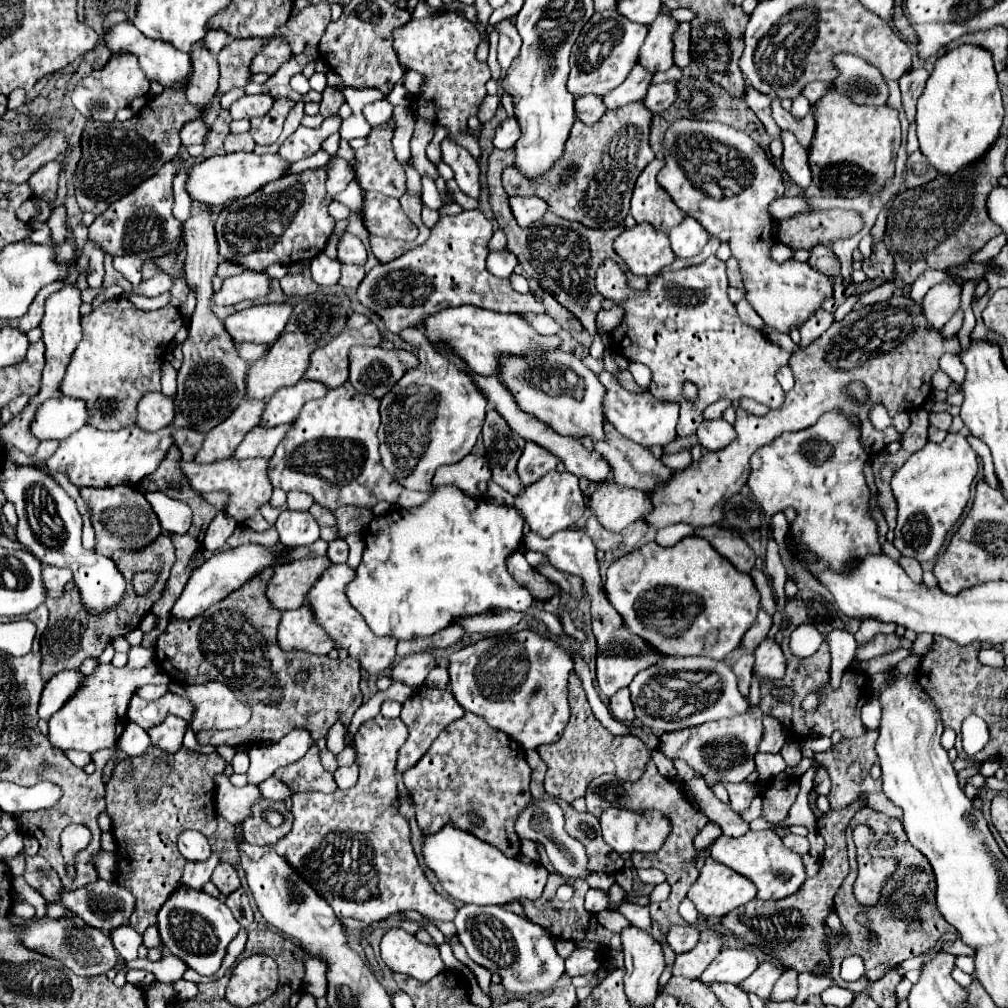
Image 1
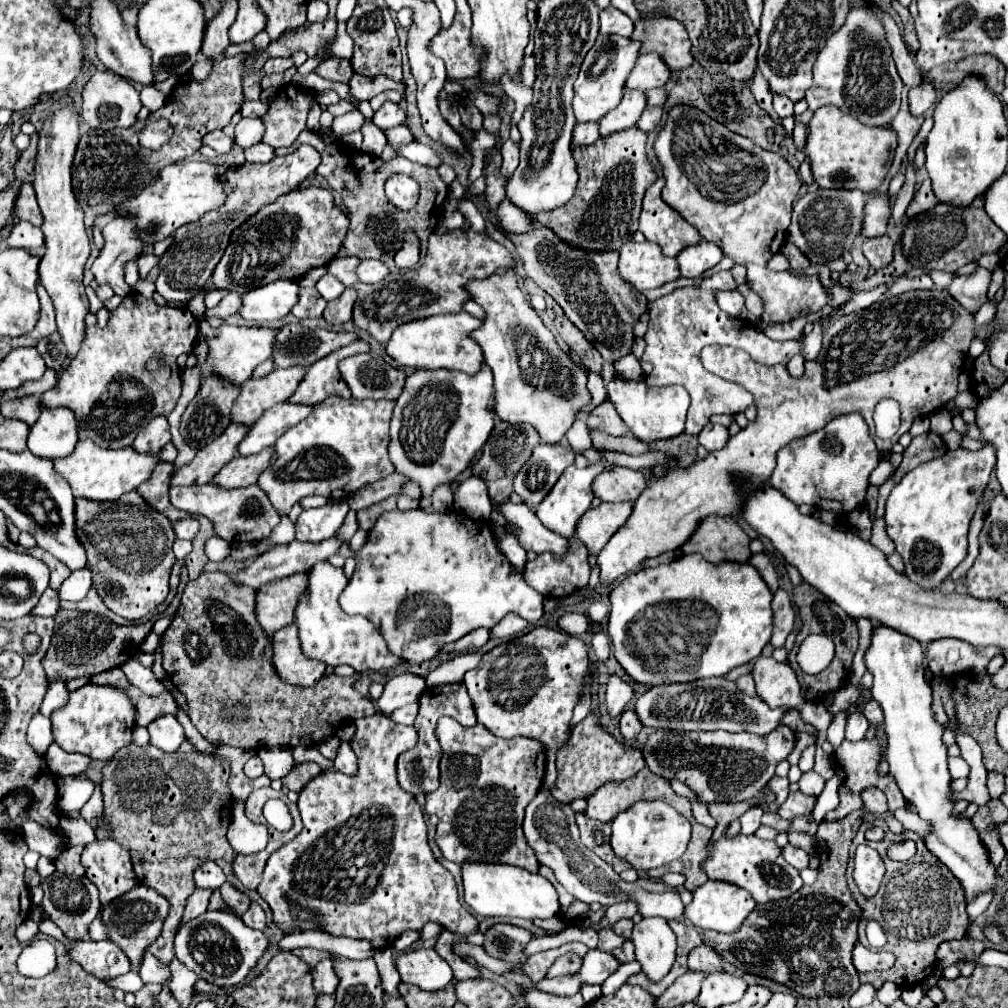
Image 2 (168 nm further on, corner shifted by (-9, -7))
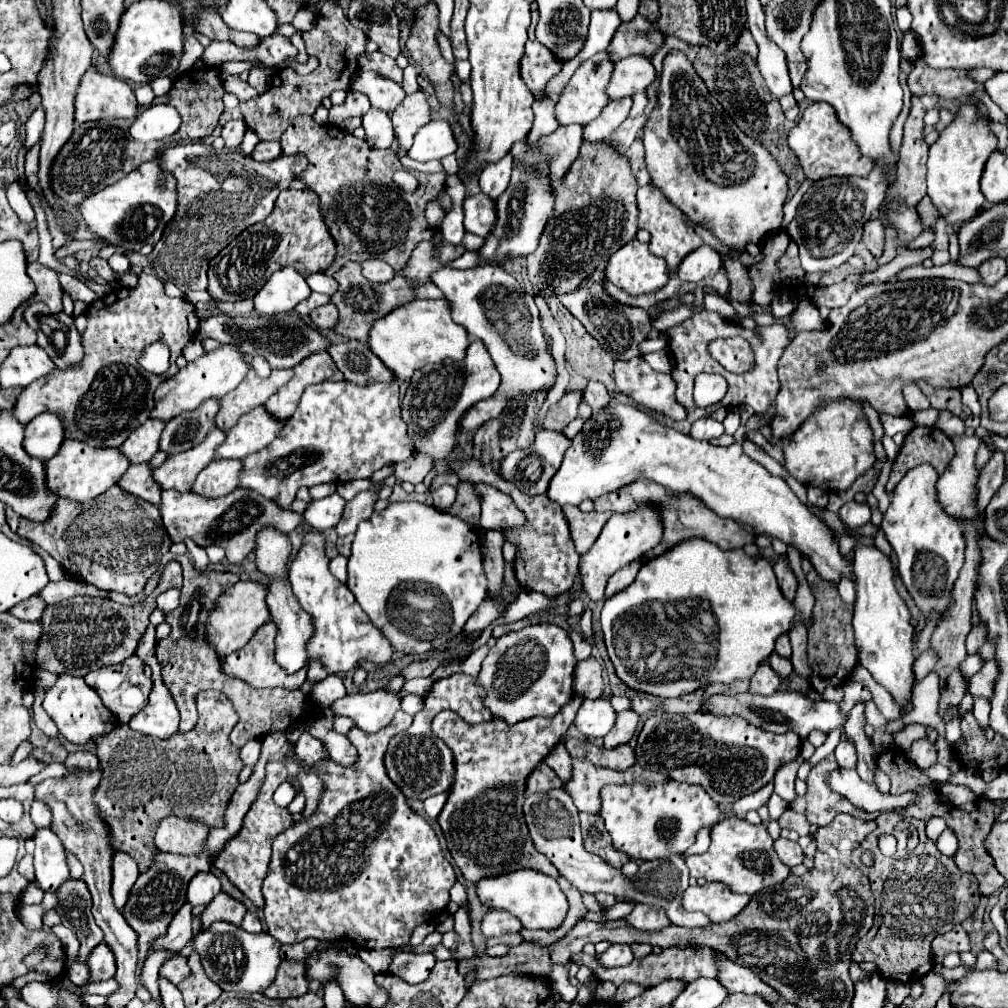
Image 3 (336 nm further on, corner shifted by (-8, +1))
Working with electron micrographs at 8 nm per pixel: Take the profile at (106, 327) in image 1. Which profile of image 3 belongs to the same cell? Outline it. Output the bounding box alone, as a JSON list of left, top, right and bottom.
[15,274,197,448]

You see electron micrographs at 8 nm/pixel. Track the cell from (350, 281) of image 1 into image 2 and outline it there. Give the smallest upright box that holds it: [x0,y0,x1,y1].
[322,288,356,326]

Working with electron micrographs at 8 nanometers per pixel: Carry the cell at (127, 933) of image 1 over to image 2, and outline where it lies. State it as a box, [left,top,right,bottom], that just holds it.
[138,952,172,986]

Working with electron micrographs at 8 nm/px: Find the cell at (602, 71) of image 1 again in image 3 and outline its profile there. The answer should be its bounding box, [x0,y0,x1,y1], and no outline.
[555,50,613,126]

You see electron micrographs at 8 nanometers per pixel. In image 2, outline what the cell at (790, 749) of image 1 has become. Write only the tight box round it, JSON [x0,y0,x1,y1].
[798,770,826,796]

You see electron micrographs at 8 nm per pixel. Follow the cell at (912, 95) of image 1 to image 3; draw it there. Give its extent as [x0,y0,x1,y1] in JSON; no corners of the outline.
[883,96,937,206]

